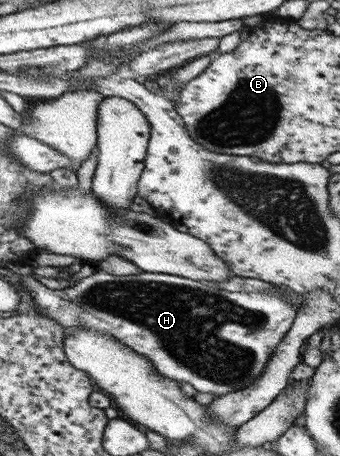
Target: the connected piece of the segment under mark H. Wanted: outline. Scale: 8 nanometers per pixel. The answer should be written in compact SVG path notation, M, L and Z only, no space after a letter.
M95 272L75 282L69 289L47 289L33 278L33 273L21 275L21 286L29 292L36 313L52 319L63 330L80 327L95 333L106 333L119 343L144 355L163 376L177 382L187 382L199 393L212 393L214 397L245 389L264 373L268 359L283 339L294 320L295 311L287 298L279 292L273 294L231 293L213 288L206 281L193 281L165 273L139 272L117 276Z

